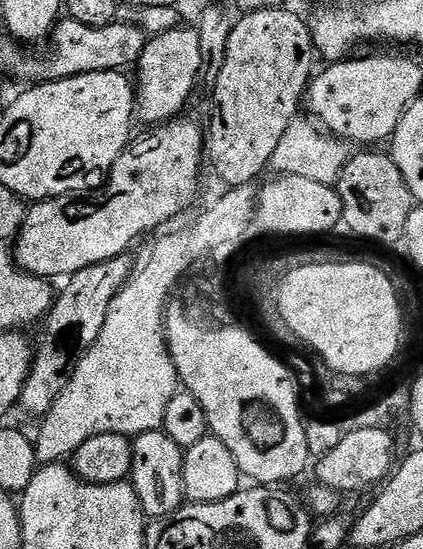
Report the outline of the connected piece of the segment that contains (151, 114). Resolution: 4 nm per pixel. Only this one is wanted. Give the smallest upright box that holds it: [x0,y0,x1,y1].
[137,26,201,126]

